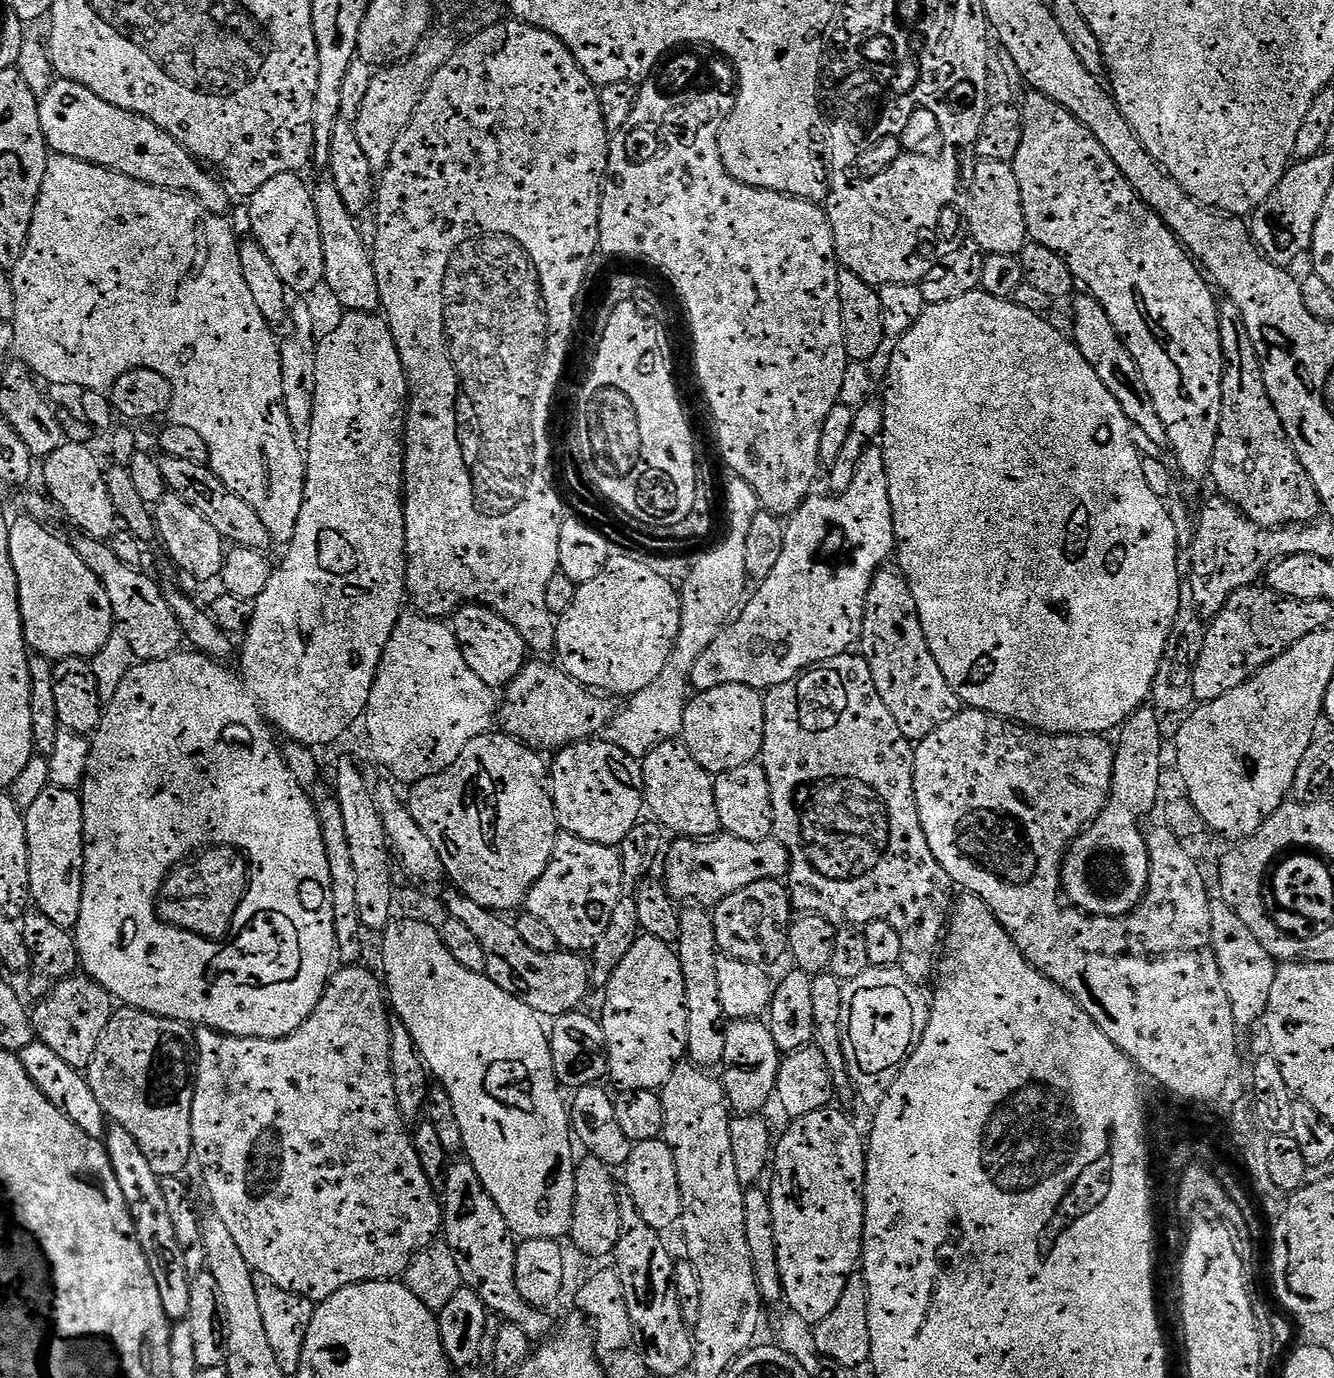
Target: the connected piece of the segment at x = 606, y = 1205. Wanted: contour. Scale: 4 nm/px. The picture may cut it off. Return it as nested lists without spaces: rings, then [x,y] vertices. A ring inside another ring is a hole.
[[[583,1153],[575,1161],[576,1170],[573,1176],[572,1190],[574,1202],[568,1235],[583,1252],[593,1255],[614,1253],[624,1221],[620,1214],[620,1202],[616,1194],[616,1184],[609,1163],[592,1153]]]

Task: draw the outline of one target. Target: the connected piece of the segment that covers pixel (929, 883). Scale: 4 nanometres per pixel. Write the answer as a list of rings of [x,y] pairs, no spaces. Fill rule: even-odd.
[[[836,650],[825,655],[828,657],[818,661],[816,668],[802,673],[801,676],[792,676],[789,680],[774,685],[768,693],[766,691],[763,693],[762,735],[758,740],[758,748],[760,744],[758,763],[768,778],[770,832],[788,853],[786,881],[788,880],[788,888],[792,891],[792,900],[796,903],[797,909],[816,912],[824,916],[832,926],[849,923],[848,920],[852,916],[856,916],[855,918],[875,916],[895,930],[899,949],[900,946],[902,948],[902,958],[908,962],[911,958],[928,955],[935,946],[937,949],[951,911],[952,883],[949,875],[940,871],[916,813],[916,799],[912,796],[912,774],[908,765],[910,744],[908,748],[908,740],[904,737],[905,729],[896,721],[894,714],[886,710],[886,702],[878,698],[878,690],[874,690],[872,679],[868,676],[868,663],[865,662],[863,655],[855,651],[854,653],[840,651],[844,650]]]

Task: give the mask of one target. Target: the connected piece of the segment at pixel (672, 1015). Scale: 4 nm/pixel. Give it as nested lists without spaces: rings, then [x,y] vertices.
[[[640,934],[624,949],[612,970],[612,977],[604,988],[604,1009],[598,1012],[598,1023],[604,1032],[607,1075],[612,1075],[613,1082],[620,1084],[616,1086],[621,1089],[652,1088],[672,1071],[676,1051],[682,1048],[686,1034],[684,979],[677,949],[669,941]]]

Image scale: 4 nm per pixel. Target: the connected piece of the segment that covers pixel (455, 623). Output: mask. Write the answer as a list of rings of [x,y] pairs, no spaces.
[[[468,602],[460,607],[464,608],[457,610],[456,617],[450,620],[450,627],[462,650],[462,658],[466,658],[466,666],[470,666],[482,682],[493,686],[503,685],[525,663],[526,645],[523,638],[514,626],[510,626],[510,622],[506,622],[506,618],[483,604]]]

